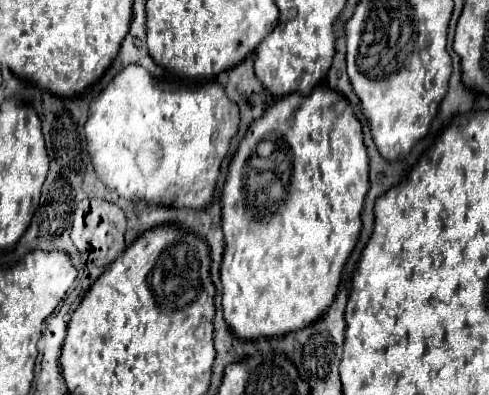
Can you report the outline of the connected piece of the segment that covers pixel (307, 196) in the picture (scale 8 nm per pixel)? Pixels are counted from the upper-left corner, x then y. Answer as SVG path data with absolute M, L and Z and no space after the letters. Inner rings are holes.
M318 85L306 97L298 93L284 95L276 99L264 111L264 115L248 127L236 155L230 161L222 189L222 231L226 241L222 261L222 307L224 321L236 337L258 339L300 331L316 321L316 317L320 317L328 305L332 305L342 267L360 235L360 211L366 191L368 153L362 139L362 125L350 109L348 101L338 91ZM250 169L270 169L270 179L278 179L278 187L284 191L282 205L272 205L274 187L270 187L270 193L268 187L262 187L260 193L248 191L246 173Z

